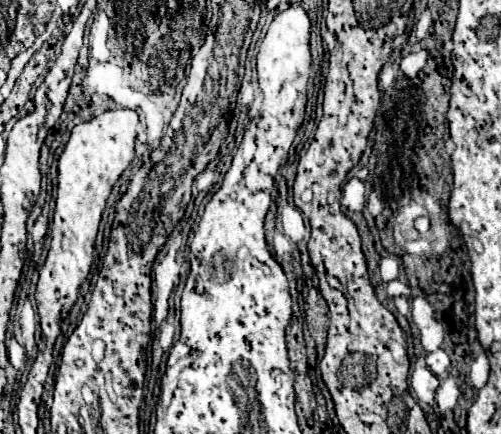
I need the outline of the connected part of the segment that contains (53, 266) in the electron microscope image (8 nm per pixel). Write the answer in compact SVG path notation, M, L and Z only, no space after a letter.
M133 109L105 111L85 123L75 125L61 157L58 158L57 198L51 229L51 247L47 261L39 271L39 283L35 291L43 341L49 349L59 335L61 321L67 317L67 313L77 301L81 283L91 271L97 229L107 197L119 175L135 157L137 123L139 115Z

